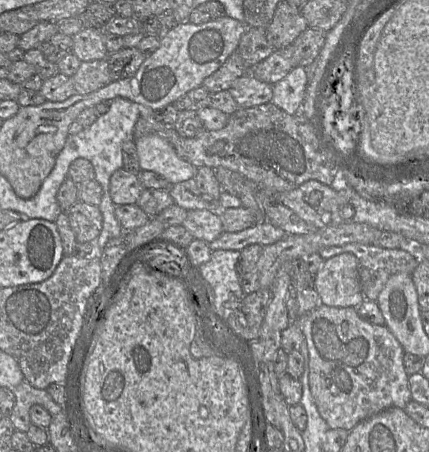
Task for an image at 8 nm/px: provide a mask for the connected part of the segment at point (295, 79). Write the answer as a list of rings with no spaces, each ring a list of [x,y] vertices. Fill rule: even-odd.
[[[296,66],[282,80],[273,84],[271,102],[287,114],[299,114],[301,113],[306,85],[306,68]]]

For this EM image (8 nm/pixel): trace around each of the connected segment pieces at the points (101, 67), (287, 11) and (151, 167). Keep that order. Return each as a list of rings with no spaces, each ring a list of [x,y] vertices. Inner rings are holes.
[[[107,59],[81,62],[73,75],[73,85],[78,94],[89,94],[111,82]]]
[[[287,1],[277,4],[271,23],[266,28],[266,37],[275,50],[291,45],[308,28],[300,7]]]
[[[146,134],[133,140],[141,170],[155,172],[171,185],[194,178],[197,167],[180,158],[166,139]]]

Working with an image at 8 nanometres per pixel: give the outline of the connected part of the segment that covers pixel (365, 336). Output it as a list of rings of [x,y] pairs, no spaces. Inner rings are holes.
[[[319,304],[315,309],[304,317],[297,317],[292,320],[299,323],[304,335],[309,354],[309,386],[312,398],[317,407],[320,416],[325,420],[331,429],[345,429],[350,431],[360,422],[374,416],[386,409],[401,408],[404,409],[411,400],[411,392],[408,382],[408,375],[404,368],[403,355],[404,350],[393,334],[385,325],[374,325],[362,319],[354,307],[331,307]]]

